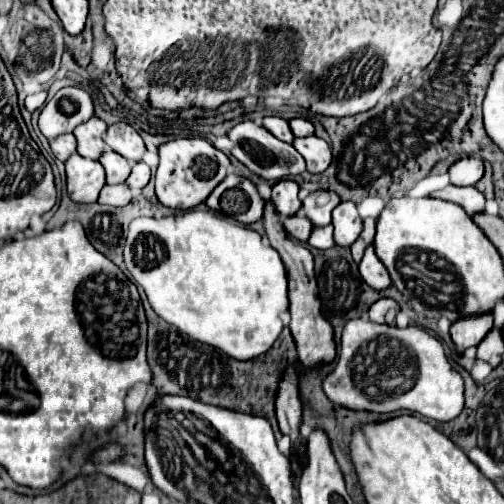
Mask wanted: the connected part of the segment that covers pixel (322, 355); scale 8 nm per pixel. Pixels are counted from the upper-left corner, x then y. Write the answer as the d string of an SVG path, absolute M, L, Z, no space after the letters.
M267 202L265 206L265 232L267 238L271 242L271 246L279 252L285 270L287 270L287 280L289 280L289 312L291 312L291 334L295 338L297 344L297 352L299 352L299 360L305 366L315 366L321 362L331 362L335 358L335 342L333 342L333 328L331 324L321 316L321 304L317 300L317 282L313 276L313 256L311 252L301 246L299 242L291 240L287 236L287 232L283 230L283 226L277 222L277 214L275 208L271 206L271 202Z

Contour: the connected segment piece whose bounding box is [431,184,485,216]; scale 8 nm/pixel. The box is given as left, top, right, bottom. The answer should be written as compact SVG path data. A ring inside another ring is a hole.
M445 186L439 192L431 194L433 198L441 198L441 200L449 200L453 204L459 204L469 216L475 216L479 212L485 212L485 196L475 188L475 186L467 186L467 188L459 188L459 186Z

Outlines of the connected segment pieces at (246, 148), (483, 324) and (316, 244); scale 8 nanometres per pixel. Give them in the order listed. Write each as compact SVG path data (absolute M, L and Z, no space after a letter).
M245 120L237 126L233 126L229 130L229 140L233 142L233 148L231 148L231 154L243 164L247 166L253 174L265 178L265 180L281 180L281 178L287 178L287 176L295 176L295 174L301 174L305 172L305 162L303 162L303 156L291 146L291 144L285 144L281 140L277 140L271 132L267 132L263 126L257 126L255 122L251 120Z
M481 314L479 318L459 318L451 326L451 338L457 346L457 352L463 352L467 346L477 346L493 326L493 314Z
M323 226L323 228L313 228L311 232L311 238L309 238L309 246L313 248L321 248L321 250L327 250L331 246L335 246L333 242L333 226Z

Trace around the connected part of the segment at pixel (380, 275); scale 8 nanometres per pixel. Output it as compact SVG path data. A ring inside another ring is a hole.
M369 246L365 250L365 256L359 264L359 272L363 276L363 280L373 288L373 290L385 290L391 286L391 278L387 274L387 268L383 266L383 262L379 262L379 258L375 256L373 246Z

